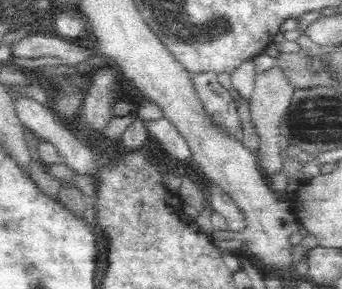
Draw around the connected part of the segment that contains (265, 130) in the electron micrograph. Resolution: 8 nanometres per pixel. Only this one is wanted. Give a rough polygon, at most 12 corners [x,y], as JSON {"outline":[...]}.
{"outline":[[275,63],[249,96],[265,176],[283,171],[279,123],[294,86]]}

